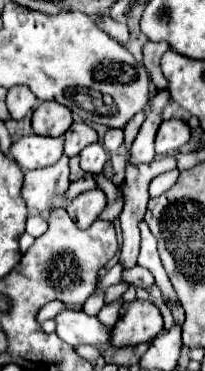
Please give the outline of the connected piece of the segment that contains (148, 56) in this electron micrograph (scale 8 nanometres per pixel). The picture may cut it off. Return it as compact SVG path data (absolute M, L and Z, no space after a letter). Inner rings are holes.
M147 42L143 46L143 64L149 70L155 88L163 88L167 85L167 80L161 74L161 68L159 68L159 60L161 60L165 50L169 50L169 44L151 44L151 42Z

